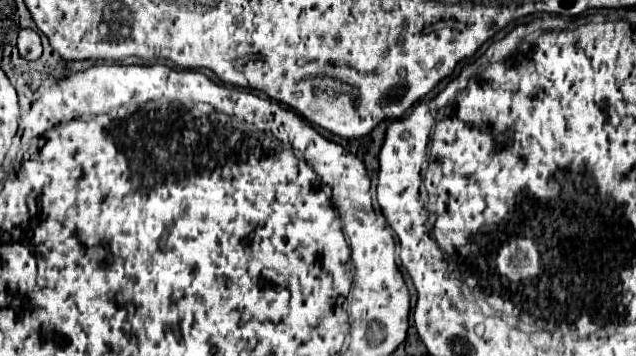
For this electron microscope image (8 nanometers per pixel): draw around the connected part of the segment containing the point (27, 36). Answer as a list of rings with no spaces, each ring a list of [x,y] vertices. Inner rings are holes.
[[[22,29],[18,35],[18,51],[24,59],[38,59],[42,55],[42,39],[34,29]]]

